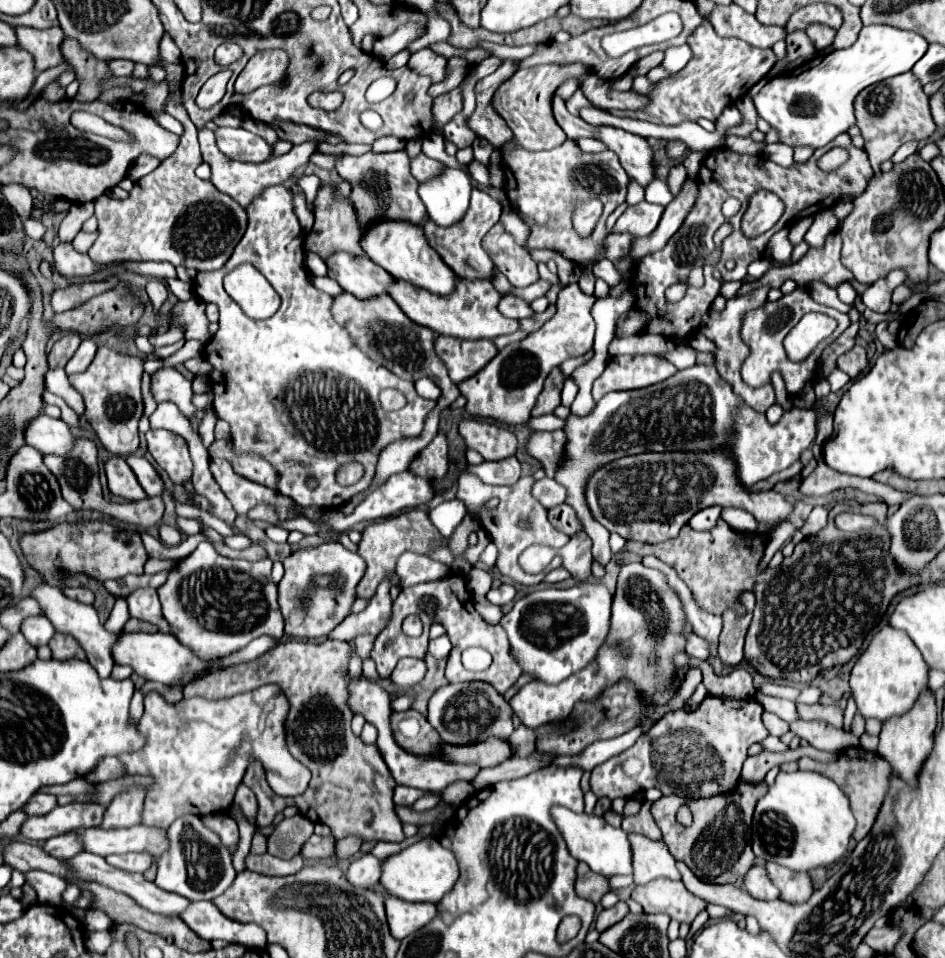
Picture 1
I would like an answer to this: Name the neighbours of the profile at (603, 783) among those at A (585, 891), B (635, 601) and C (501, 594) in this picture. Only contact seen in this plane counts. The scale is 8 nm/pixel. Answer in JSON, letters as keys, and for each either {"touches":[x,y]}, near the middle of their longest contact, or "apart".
{"A":"apart","B":{"touches":[649,728]},"C":"apart"}

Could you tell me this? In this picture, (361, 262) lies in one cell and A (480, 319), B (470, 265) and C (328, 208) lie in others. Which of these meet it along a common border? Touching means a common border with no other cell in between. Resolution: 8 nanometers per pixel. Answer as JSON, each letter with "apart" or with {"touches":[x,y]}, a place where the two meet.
{"A":{"touches":[390,286]},"B":"apart","C":{"touches":[346,252]}}

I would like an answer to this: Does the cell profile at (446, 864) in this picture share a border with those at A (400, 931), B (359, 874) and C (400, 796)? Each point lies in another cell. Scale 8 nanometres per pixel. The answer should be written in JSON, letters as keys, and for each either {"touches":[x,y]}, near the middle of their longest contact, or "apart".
{"A":{"touches":[413,901]},"B":{"touches":[381,870]},"C":"apart"}

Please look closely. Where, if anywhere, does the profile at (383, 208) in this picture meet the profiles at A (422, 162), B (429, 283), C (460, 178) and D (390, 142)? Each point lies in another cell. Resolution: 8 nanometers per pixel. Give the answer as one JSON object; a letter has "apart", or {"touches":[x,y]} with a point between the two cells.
{"A":{"touches":[411,172]},"B":{"touches":[393,220]},"C":{"touches":[422,201]},"D":{"touches":[388,151]}}

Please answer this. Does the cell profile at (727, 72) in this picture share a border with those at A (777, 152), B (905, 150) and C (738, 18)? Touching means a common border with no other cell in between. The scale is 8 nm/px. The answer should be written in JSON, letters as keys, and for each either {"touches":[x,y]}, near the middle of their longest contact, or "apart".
{"A":"apart","B":"apart","C":{"touches":[735,37]}}

